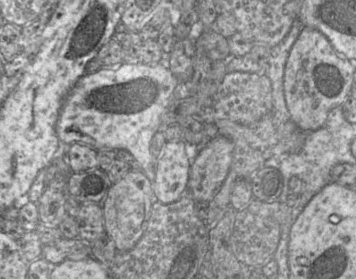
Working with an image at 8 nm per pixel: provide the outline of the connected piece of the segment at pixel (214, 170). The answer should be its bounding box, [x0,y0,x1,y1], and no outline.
[188,135,233,202]

